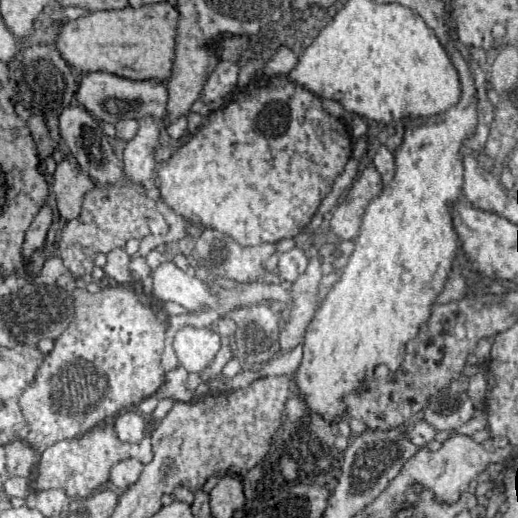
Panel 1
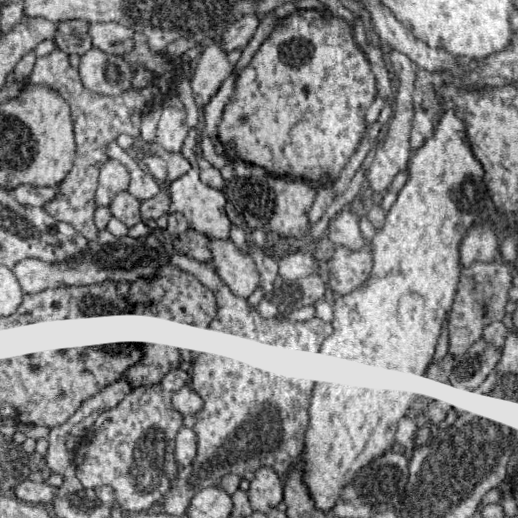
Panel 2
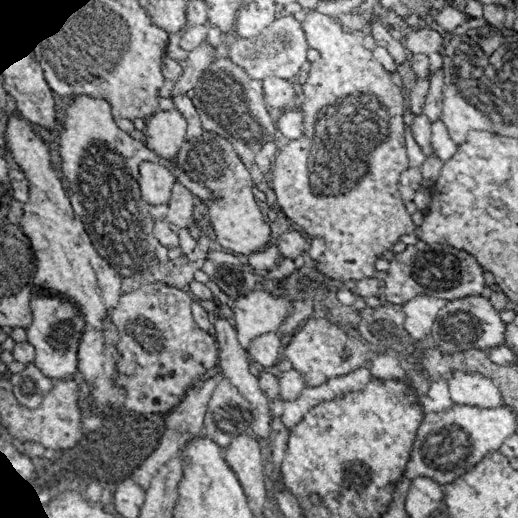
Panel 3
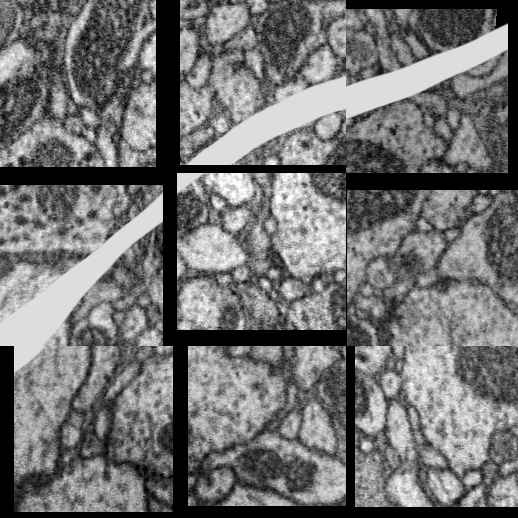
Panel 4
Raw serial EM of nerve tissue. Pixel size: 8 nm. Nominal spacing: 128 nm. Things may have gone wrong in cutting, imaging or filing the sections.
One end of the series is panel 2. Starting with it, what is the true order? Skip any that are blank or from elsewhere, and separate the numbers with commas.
2, 1, 4, 3

